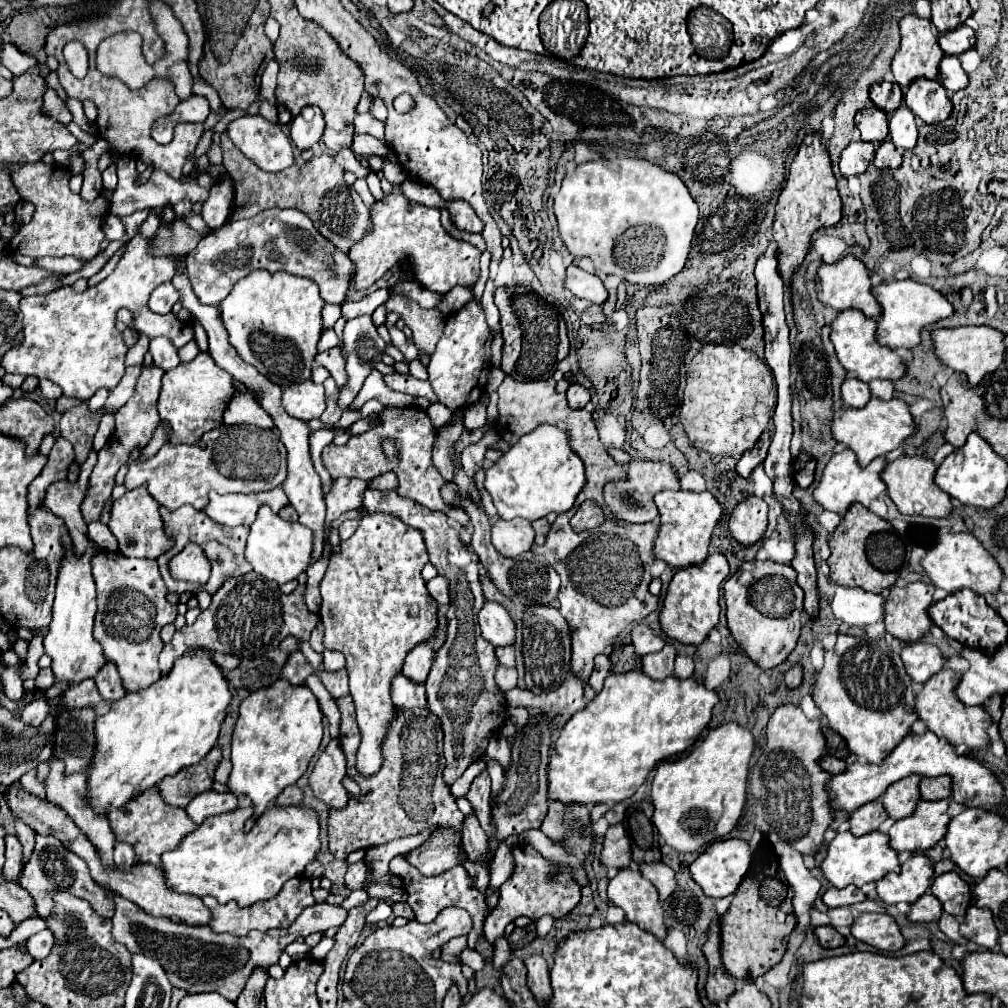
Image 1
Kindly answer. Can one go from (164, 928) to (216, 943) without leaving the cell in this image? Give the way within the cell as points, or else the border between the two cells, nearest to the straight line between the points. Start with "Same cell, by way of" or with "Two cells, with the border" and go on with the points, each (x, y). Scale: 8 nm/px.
Same cell, by way of (192, 932)

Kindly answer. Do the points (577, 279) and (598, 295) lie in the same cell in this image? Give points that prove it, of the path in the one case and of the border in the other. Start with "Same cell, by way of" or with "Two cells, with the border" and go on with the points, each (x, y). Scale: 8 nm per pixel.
Same cell, by way of (590, 283)

